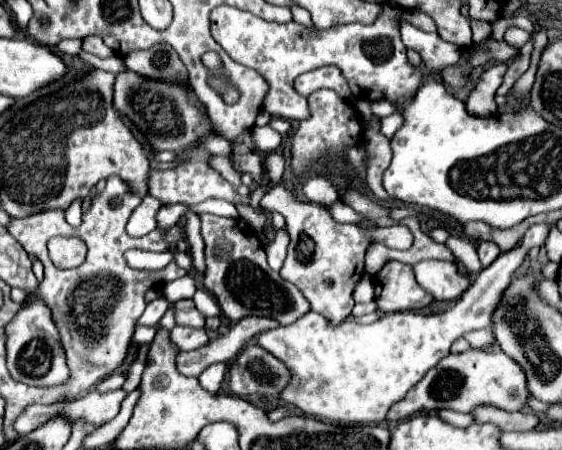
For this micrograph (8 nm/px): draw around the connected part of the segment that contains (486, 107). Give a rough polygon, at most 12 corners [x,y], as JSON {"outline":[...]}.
{"outline":[[507,63],[485,69],[467,99],[467,111],[495,115],[495,91]]}

